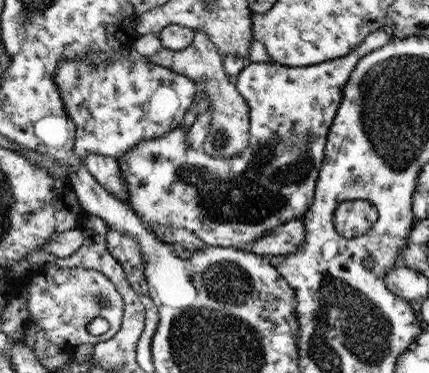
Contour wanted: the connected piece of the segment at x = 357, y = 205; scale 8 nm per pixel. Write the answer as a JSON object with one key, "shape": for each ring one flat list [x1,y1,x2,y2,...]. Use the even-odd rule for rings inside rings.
{"shape":[[349,200,335,208,333,224,340,237,355,239,370,232,376,219,376,208,371,203,365,200]]}

